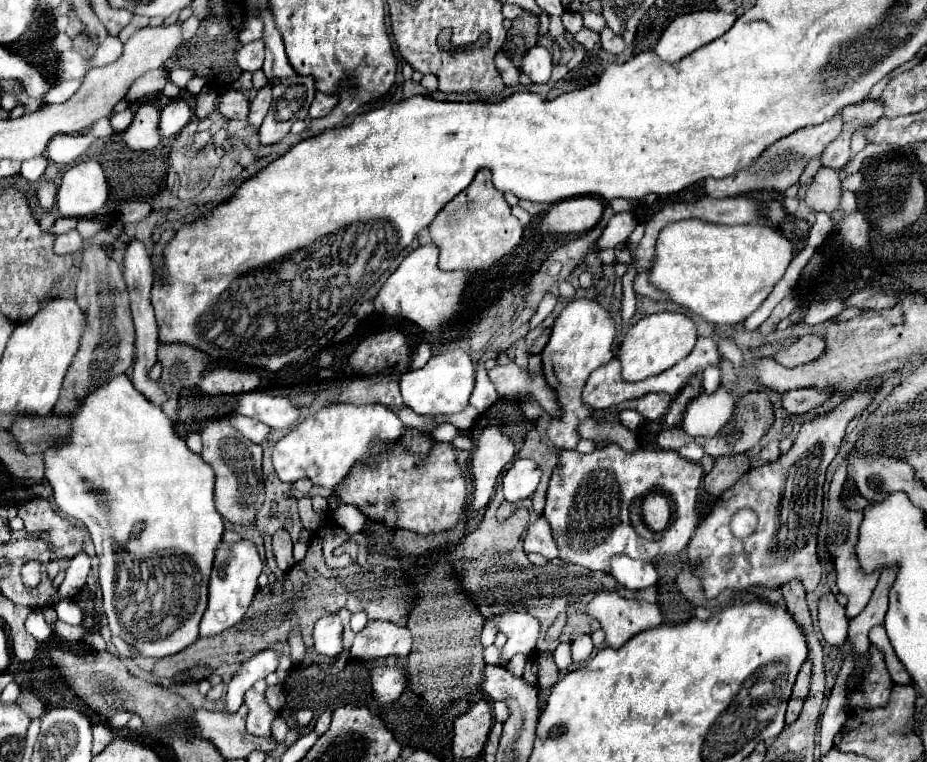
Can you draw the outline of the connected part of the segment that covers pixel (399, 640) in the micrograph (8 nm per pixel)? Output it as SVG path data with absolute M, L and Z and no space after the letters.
M369 622L357 632L351 646L351 656L361 660L375 660L385 656L407 658L411 652L411 634L405 626L391 622Z

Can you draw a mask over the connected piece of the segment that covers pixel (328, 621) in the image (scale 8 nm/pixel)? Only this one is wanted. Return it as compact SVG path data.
M325 614L317 624L315 624L315 650L325 656L339 656L343 650L343 626L337 614Z

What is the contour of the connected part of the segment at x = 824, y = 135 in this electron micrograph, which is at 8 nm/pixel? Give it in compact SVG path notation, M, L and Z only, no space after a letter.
M833 116L831 120L817 124L817 126L807 126L801 128L797 132L793 132L787 138L781 138L779 142L775 142L773 146L769 146L769 150L765 150L765 154L761 154L761 158L757 158L757 162L753 162L753 166L749 170L739 170L737 174L729 176L729 178L707 178L705 180L705 192L711 198L729 198L729 196L737 196L743 192L753 192L753 190L779 190L785 192L791 184L795 184L805 168L805 164L819 156L829 142L833 142L837 138L837 132L843 130L843 118Z

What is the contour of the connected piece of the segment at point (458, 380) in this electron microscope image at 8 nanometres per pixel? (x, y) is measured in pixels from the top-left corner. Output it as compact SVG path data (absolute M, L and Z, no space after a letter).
M453 348L443 354L431 356L423 368L411 370L401 378L401 394L403 394L405 406L409 406L413 412L423 416L457 414L465 410L473 388L475 388L475 364L469 352L461 348Z

